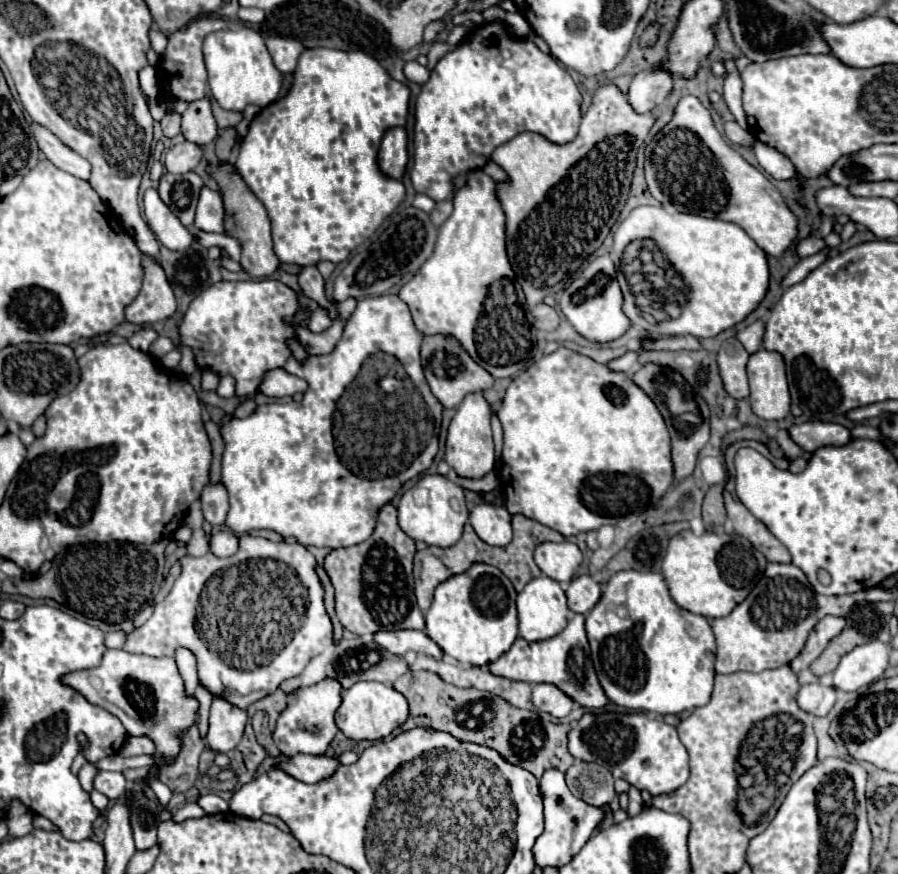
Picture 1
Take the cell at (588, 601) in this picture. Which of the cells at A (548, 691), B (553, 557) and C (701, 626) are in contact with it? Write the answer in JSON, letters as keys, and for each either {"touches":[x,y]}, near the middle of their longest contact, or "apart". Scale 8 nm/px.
{"A":"apart","B":{"touches":[572,578]},"C":{"touches":[597,601]}}

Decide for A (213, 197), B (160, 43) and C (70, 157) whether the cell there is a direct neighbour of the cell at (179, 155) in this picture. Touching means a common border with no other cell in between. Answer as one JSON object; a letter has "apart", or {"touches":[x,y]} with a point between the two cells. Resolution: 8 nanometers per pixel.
{"A":"apart","B":"apart","C":"apart"}

